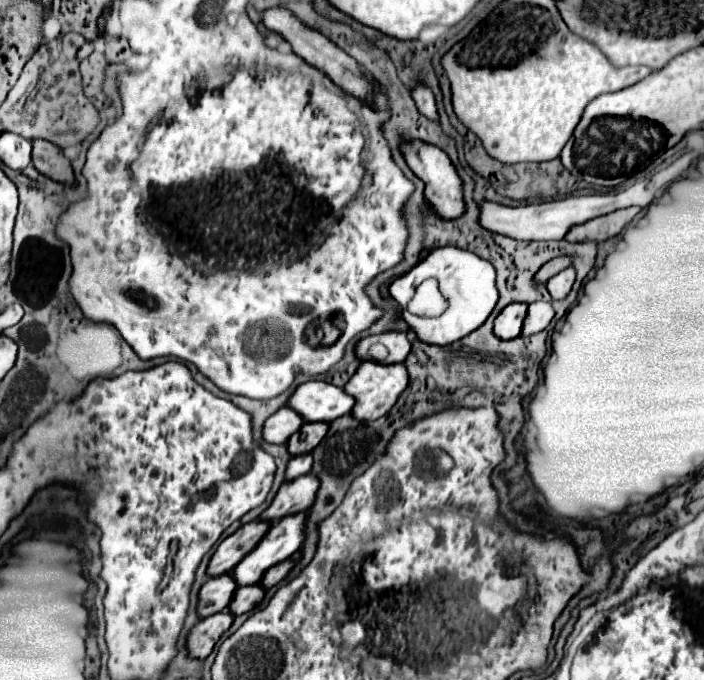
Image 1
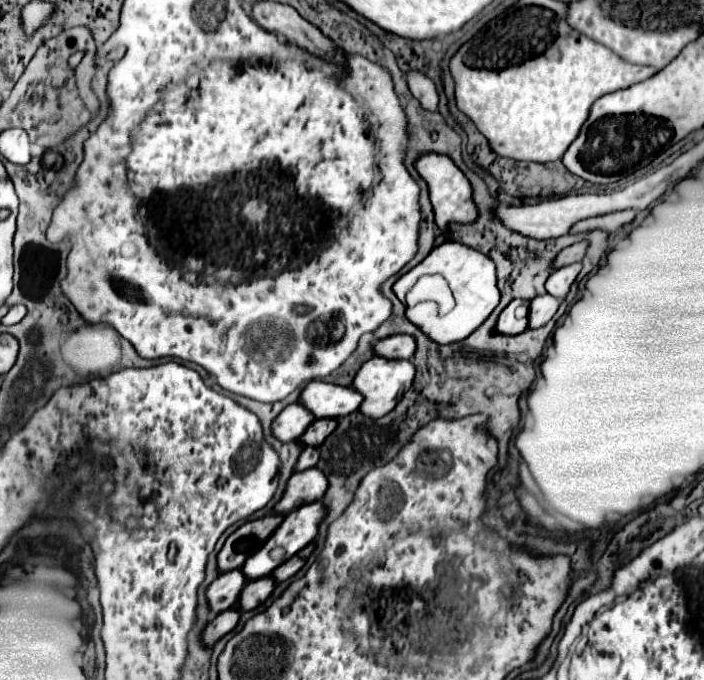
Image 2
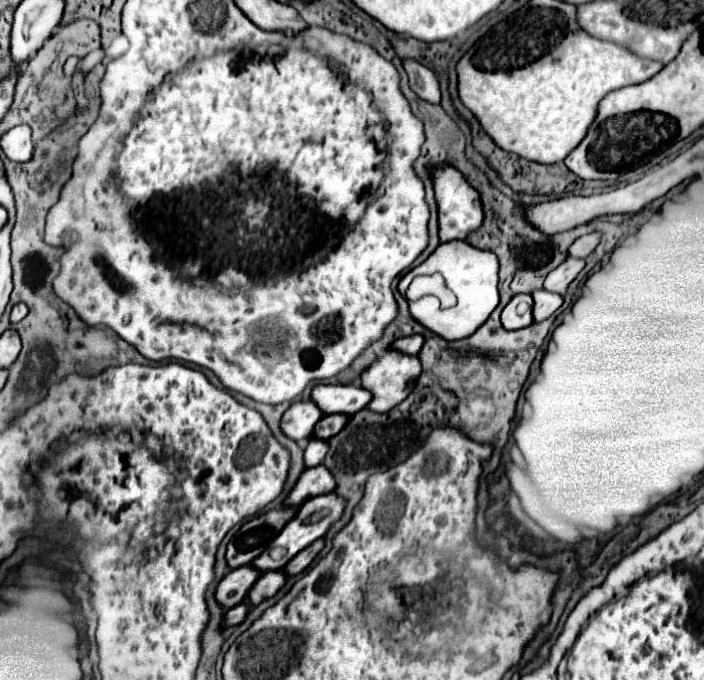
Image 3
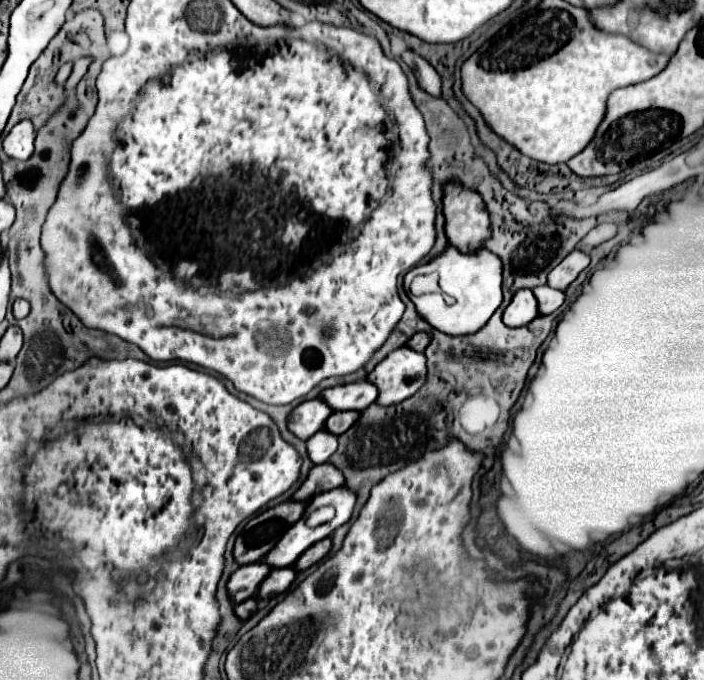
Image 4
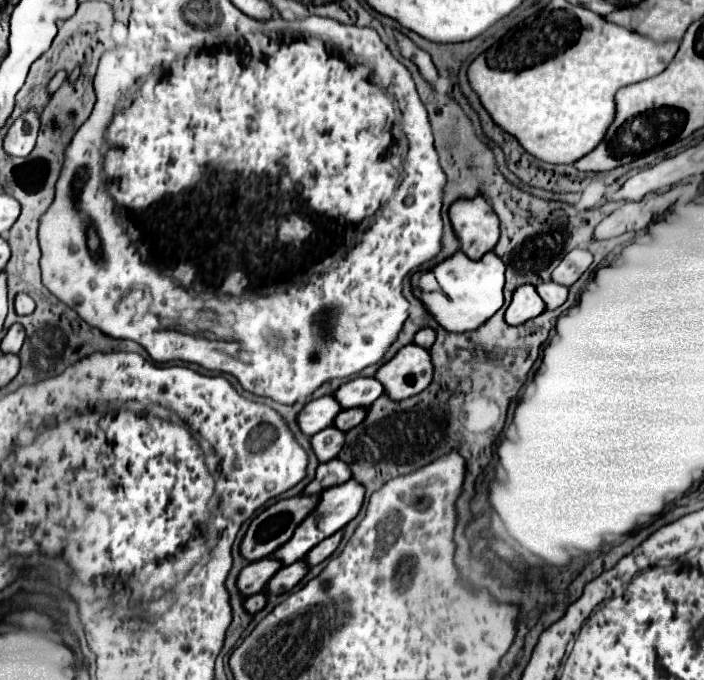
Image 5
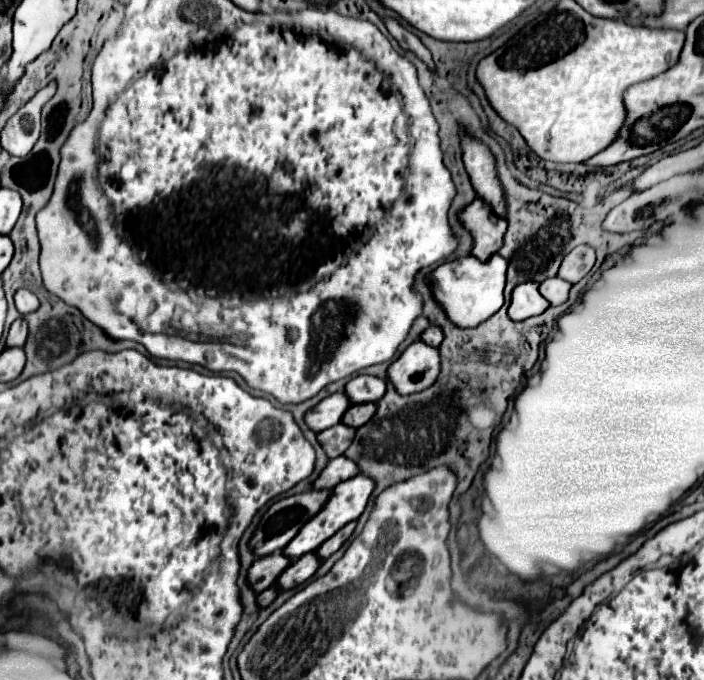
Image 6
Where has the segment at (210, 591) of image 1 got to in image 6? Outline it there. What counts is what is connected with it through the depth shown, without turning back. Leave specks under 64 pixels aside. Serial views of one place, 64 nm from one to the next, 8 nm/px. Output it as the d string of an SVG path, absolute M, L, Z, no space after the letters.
M274 552L274 554L268 554L266 558L258 558L248 570L248 582L256 592L262 592L276 584L278 576L290 566L290 562L292 560L282 552Z

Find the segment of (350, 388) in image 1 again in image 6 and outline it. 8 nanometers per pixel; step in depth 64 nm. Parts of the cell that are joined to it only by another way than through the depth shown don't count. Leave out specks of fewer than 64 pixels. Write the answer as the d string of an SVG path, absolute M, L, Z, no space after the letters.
M422 340L410 344L402 356L390 364L388 376L398 392L422 392L436 382L440 374L440 352Z

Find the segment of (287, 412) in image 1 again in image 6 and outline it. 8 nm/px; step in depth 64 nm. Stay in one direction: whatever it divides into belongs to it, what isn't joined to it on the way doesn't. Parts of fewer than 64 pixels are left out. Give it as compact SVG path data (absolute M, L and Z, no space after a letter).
M336 392L332 396L324 398L318 406L314 406L306 414L306 424L314 432L326 430L326 428L338 424L350 406L352 406L352 400L346 396L346 392Z

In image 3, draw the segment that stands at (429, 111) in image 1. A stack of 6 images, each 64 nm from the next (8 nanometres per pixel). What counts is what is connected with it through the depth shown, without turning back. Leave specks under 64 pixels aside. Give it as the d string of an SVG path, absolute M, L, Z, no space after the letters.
M406 58L406 60L404 60L404 70L408 72L412 90L414 90L422 100L428 100L428 102L432 102L432 104L438 104L438 102L440 102L440 84L438 84L436 74L434 74L430 68L422 66L418 60Z

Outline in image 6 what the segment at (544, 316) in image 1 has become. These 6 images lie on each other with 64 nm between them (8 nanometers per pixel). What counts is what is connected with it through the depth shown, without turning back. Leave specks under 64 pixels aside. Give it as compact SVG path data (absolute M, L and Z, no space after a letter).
M552 276L548 280L544 280L540 284L540 292L542 296L552 304L552 306L558 306L558 304L564 304L568 300L568 292L570 292L572 284L568 284L566 280L558 278L558 276Z

